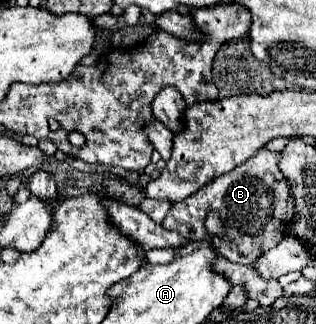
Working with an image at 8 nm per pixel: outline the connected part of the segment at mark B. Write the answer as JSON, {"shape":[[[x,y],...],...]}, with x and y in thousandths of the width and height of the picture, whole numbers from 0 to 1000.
{"shape":[[[823,460],[804,485],[741,515],[728,534],[671,552],[582,620],[551,627],[532,664],[519,670],[513,701],[570,719],[595,744],[633,744],[652,731],[646,707],[652,657],[690,651],[715,701],[715,725],[703,738],[677,738],[677,762],[722,806],[785,818],[810,812],[810,799],[829,781],[873,762],[899,738],[911,682],[905,608],[911,608],[911,565],[880,522],[880,472]]]}

